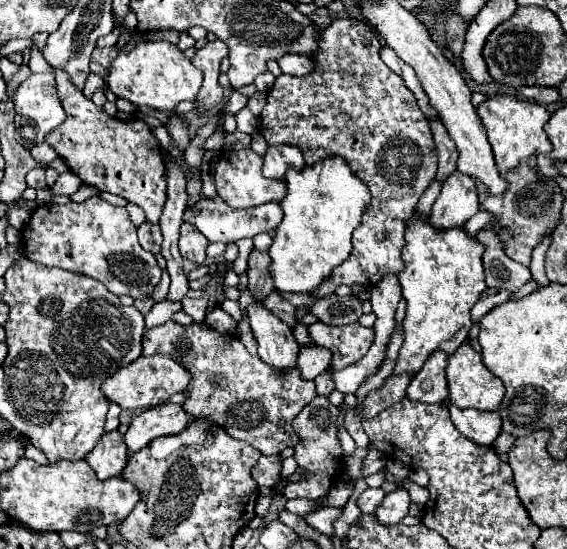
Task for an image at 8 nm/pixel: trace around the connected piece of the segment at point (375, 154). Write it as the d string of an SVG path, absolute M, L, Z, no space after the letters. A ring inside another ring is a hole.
M352 18L334 20L326 30L322 30L322 34L318 36L318 50L310 56L314 60L314 74L306 74L302 78L286 74L278 76L270 94L266 94L266 106L260 114L260 132L270 146L298 146L304 154L306 166L314 166L322 158L340 156L372 194L366 214L362 216L360 226L354 230L354 248L350 256L338 268L334 268L334 274L314 292L314 296L318 298L332 294L340 284L360 284L364 288L370 288L382 278L382 274L398 274L402 270L400 252L404 246L406 222L414 214L418 198L422 196L426 186L430 186L438 168L430 124L420 112L414 94L404 86L404 80L398 78L398 74L394 74L382 62L380 48L382 44L378 36L366 22Z

